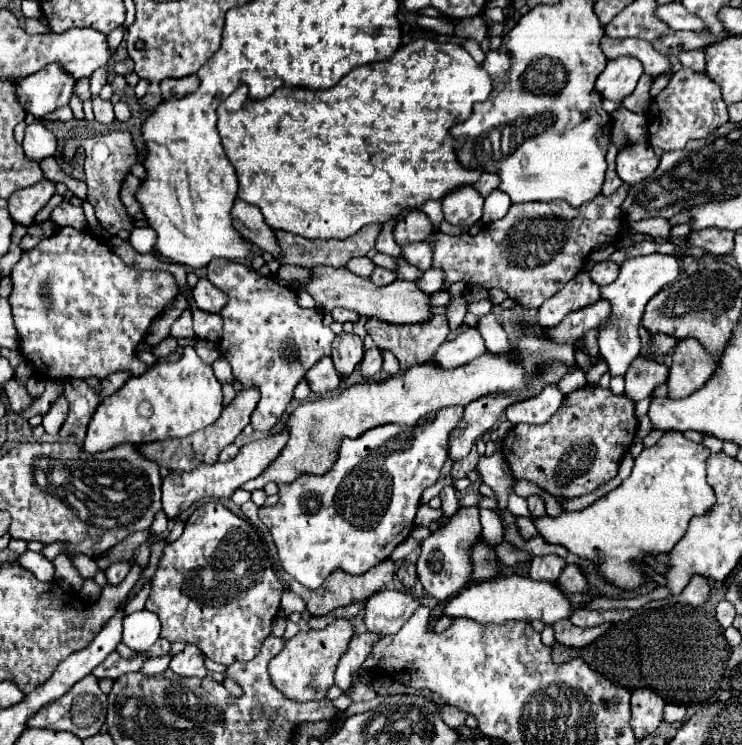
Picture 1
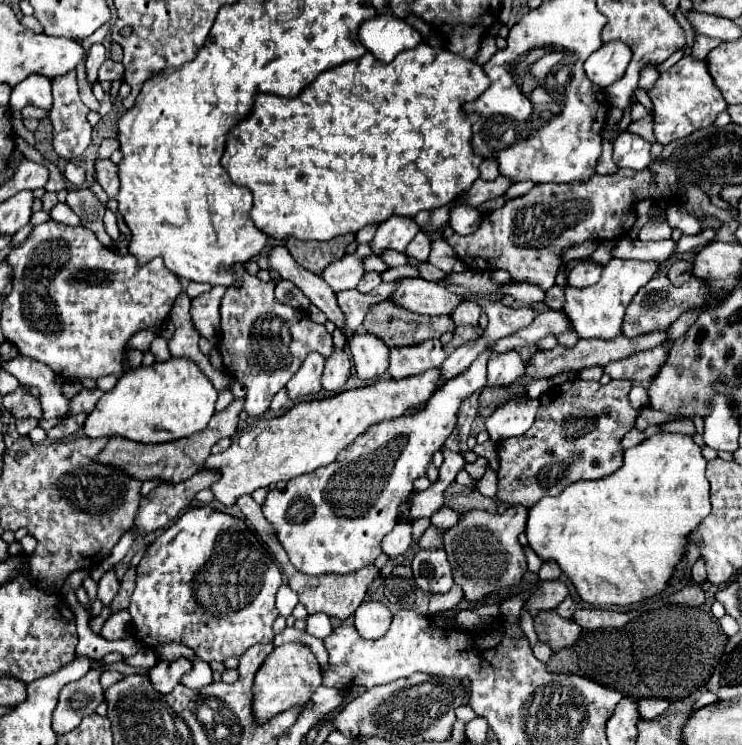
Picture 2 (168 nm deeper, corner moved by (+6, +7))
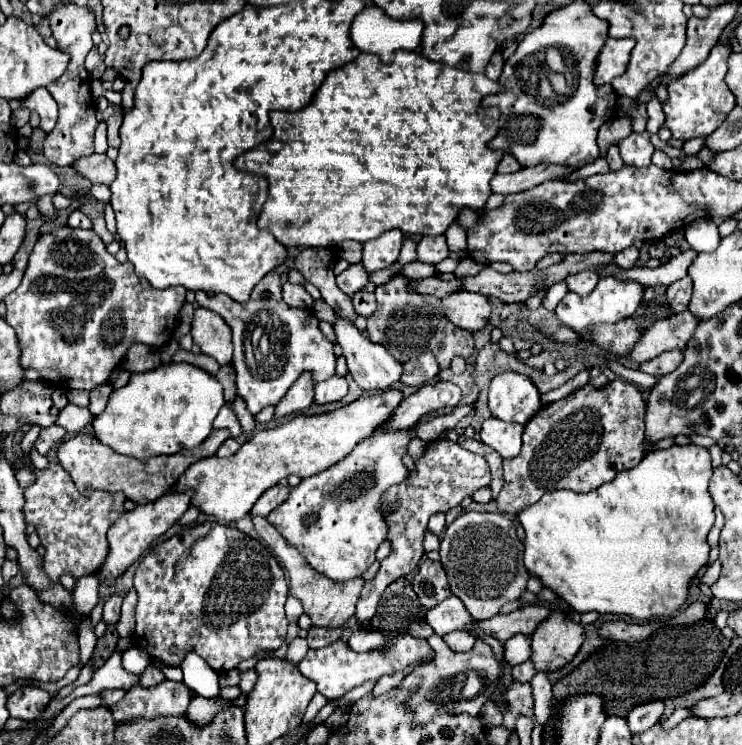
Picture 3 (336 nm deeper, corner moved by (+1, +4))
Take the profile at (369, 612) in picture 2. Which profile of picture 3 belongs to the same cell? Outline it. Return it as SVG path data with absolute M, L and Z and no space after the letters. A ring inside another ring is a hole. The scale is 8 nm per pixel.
M355 630L349 638L349 648L353 652L369 652L373 648L379 648L385 644L385 636L381 636L381 632L365 632L365 630Z

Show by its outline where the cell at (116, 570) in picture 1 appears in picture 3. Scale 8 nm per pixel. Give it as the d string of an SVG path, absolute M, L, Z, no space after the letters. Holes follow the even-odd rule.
M111 596L105 606L103 606L103 622L109 624L117 624L119 622L119 608L121 608L121 598L119 596Z

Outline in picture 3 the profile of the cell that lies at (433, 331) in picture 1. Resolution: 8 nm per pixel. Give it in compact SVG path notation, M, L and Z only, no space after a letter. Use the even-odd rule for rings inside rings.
M395 276L395 280L389 280L387 284L383 284L383 288L375 288L377 306L381 308L367 318L369 340L385 346L391 352L391 356L401 364L413 360L415 356L427 350L435 354L441 370L449 368L455 356L461 356L465 360L473 356L473 334L463 332L463 328L457 328L453 322L447 320L437 296L425 296L415 290L409 290L409 282L411 280L405 276Z

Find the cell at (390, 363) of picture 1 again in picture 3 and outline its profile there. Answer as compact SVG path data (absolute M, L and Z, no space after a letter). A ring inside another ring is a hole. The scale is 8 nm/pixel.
M423 352L415 360L403 364L401 382L405 386L419 388L425 382L431 382L433 378L437 378L437 374L439 374L439 366L437 366L435 356L431 356L431 352Z

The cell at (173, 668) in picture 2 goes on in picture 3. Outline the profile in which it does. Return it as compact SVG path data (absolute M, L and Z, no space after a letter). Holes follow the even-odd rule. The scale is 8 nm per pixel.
M165 680L157 686L143 688L133 686L123 700L119 700L111 712L117 724L133 718L159 718L159 716L183 716L191 702L189 688L183 682Z

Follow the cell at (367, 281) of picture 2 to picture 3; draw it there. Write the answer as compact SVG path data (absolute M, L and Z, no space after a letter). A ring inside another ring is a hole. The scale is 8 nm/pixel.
M357 292L357 294L353 294L351 300L353 300L355 312L359 316L363 316L363 318L369 318L375 312L375 308L377 308L375 294L373 292Z

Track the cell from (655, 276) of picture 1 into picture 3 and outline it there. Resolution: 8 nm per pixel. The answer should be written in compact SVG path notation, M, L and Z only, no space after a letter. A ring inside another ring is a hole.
M607 276L607 278L601 278L597 282L595 290L589 296L579 296L575 292L567 292L565 298L559 302L559 306L555 308L555 314L565 326L569 326L577 332L583 332L583 328L587 328L591 324L619 322L623 318L633 316L643 302L643 290L645 288L639 282L623 282L623 280L613 278L613 276Z

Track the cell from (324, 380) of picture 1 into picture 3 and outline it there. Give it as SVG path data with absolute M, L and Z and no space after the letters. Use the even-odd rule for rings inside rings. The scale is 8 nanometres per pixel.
M303 376L299 378L291 392L287 392L287 396L275 406L275 416L273 420L279 420L283 416L289 416L289 414L297 414L297 412L303 412L305 408L309 408L313 404L313 380L311 376Z

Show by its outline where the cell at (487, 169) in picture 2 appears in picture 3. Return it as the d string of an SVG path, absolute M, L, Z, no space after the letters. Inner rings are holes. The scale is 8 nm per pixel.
M505 154L505 156L503 156L503 160L499 162L497 174L511 174L511 172L517 172L517 170L521 170L521 166L519 166L519 162L515 160L515 156Z

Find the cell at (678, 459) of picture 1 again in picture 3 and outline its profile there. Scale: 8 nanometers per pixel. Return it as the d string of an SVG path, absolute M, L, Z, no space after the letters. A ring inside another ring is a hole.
M689 444L689 446L673 446L669 450L653 450L643 456L643 460L627 470L621 472L613 482L607 482L587 494L577 494L577 492L567 492L567 490L555 490L547 492L539 502L531 504L529 508L523 508L523 512L517 514L523 530L525 530L525 568L529 576L535 576L541 580L541 584L549 590L553 590L559 598L563 598L577 614L583 612L599 612L599 614L627 614L635 620L649 620L649 618L661 618L661 616L673 616L685 602L689 594L689 584L699 572L701 566L709 562L709 544L707 544L707 534L715 522L713 514L713 498L709 494L709 480L713 476L713 466L711 466L711 456L707 448Z

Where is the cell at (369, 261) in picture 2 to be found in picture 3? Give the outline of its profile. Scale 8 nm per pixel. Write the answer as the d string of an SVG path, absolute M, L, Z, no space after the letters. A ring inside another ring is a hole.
M411 262L411 264L407 264L407 268L403 268L401 274L411 280L423 280L423 278L435 276L435 266L425 264L425 262Z

